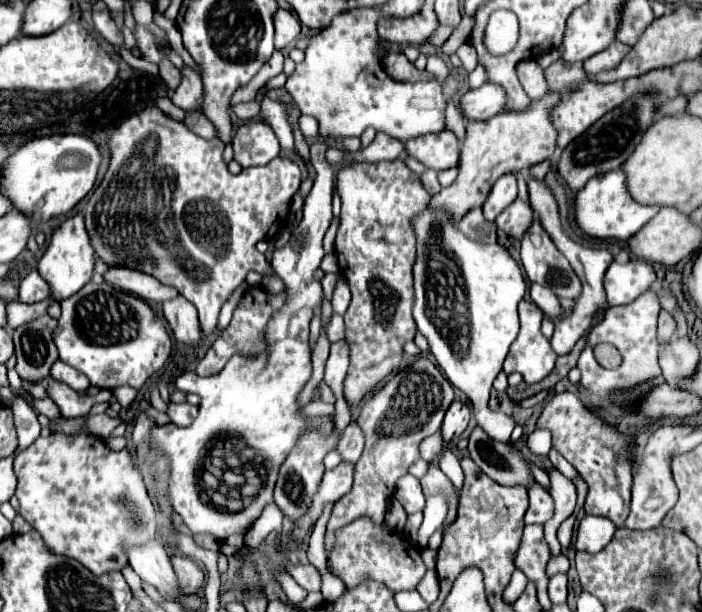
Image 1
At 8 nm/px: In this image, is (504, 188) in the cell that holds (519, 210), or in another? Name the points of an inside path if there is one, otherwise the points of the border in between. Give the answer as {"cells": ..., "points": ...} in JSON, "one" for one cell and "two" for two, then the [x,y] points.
{"cells":"two","points":[[495,222],[495,219],[518,198]]}

